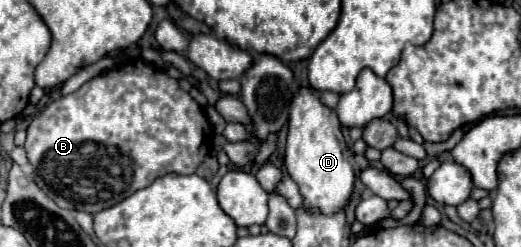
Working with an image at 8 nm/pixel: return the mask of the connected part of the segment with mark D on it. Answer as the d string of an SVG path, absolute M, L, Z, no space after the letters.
M300 86L292 98L292 114L288 122L290 124L284 166L288 176L300 186L304 206L320 210L324 214L340 210L352 194L354 170L350 164L350 152L344 142L344 134L336 112L322 104L314 88Z

